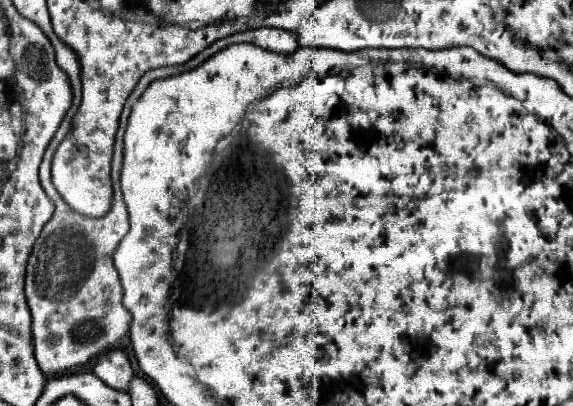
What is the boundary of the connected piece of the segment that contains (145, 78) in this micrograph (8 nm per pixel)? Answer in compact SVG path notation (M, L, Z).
M264 27L264 29L250 29L244 33L236 33L230 37L224 37L216 43L212 43L208 49L192 57L184 65L176 67L162 67L152 69L142 75L134 91L130 93L122 117L120 127L116 133L116 145L114 145L114 159L112 159L112 187L114 187L114 201L112 209L98 219L82 217L74 213L64 199L58 195L50 181L50 161L48 161L48 149L44 153L44 161L40 165L40 183L46 191L46 195L54 201L56 211L52 219L44 225L40 237L34 243L30 261L28 261L28 273L26 273L26 299L32 313L32 337L34 337L34 357L40 365L40 369L46 375L58 375L70 371L70 367L80 367L92 361L92 357L98 357L106 353L108 349L114 349L120 345L122 337L128 335L130 327L130 313L122 305L122 287L118 271L112 263L112 255L118 247L118 241L128 233L128 211L122 199L120 191L120 167L122 167L122 137L126 131L126 121L130 115L132 105L138 101L138 97L144 93L144 89L156 81L170 75L180 75L184 71L190 71L210 59L214 53L234 45L234 43L252 43L268 51L276 53L294 53L298 49L296 33Z

